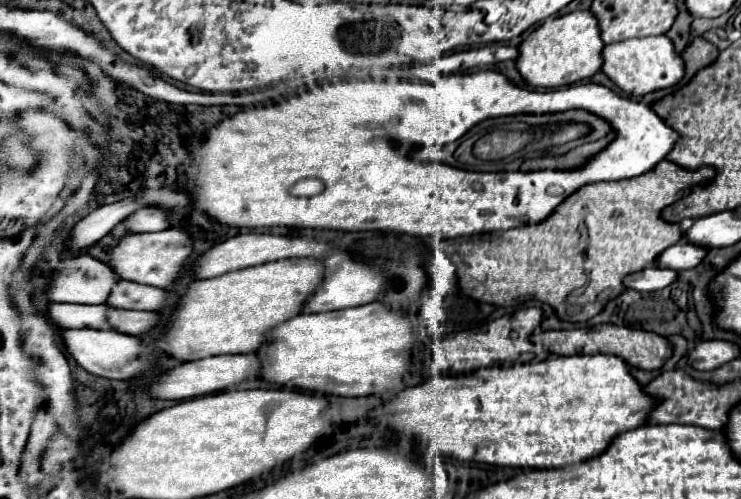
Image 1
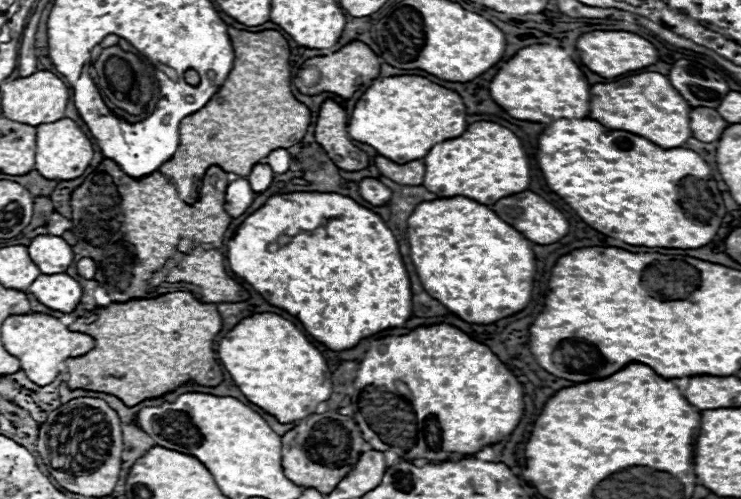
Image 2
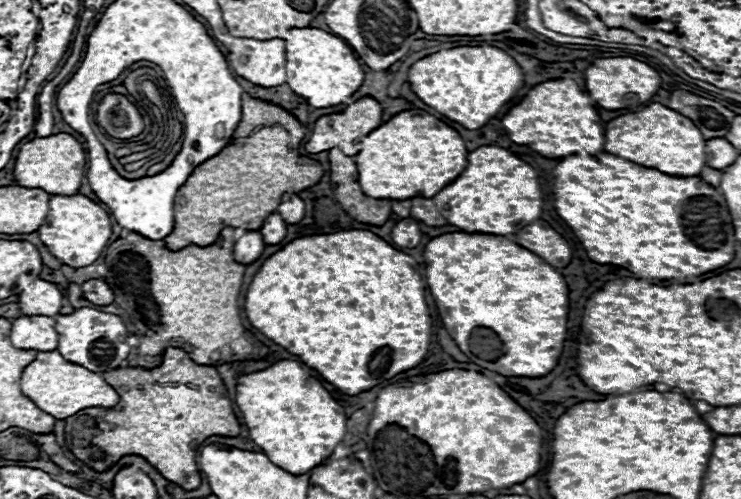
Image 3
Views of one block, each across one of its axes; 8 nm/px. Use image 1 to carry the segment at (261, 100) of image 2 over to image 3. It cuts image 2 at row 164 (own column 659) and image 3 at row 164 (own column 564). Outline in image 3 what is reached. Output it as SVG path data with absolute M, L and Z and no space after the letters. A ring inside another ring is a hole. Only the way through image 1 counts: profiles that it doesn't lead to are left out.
M242 94L242 118L236 126L234 136L228 140L226 148L222 148L216 156L208 158L204 164L192 170L192 176L178 188L176 200L174 200L174 230L164 238L166 246L170 250L180 250L184 246L196 244L196 246L208 246L212 244L220 230L224 226L232 228L244 228L244 230L260 230L262 222L268 214L272 214L278 204L280 196L284 192L302 192L308 186L314 186L320 182L324 170L318 160L312 160L308 156L302 156L296 148L284 150L284 140L302 140L304 138L304 126L284 108L278 108L278 104L256 100L250 94Z

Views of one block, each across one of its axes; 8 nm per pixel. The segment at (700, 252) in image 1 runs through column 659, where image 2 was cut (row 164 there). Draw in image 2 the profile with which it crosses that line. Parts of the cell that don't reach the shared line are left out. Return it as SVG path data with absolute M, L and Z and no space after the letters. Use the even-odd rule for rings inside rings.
M256 164L248 176L248 182L252 184L254 192L264 192L272 184L274 172L270 170L268 164Z

